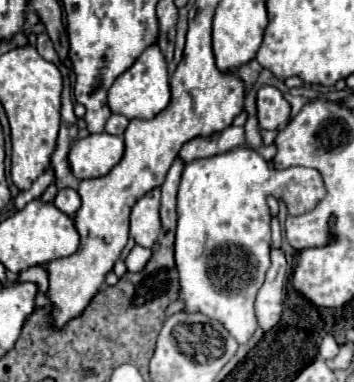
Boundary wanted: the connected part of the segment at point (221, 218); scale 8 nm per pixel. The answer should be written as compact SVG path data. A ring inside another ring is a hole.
M244 146L228 150L224 154L216 154L216 156L210 156L210 158L198 158L194 162L188 162L184 172L182 172L182 182L180 182L180 188L178 188L178 226L176 226L176 246L174 246L176 248L176 268L178 268L178 274L180 274L178 298L184 302L184 312L200 312L200 314L206 314L208 318L222 322L226 326L226 330L230 332L230 336L236 338L238 344L246 344L258 328L256 314L254 314L254 298L256 298L256 292L260 290L260 286L264 282L264 274L270 266L270 212L268 212L268 204L266 204L268 196L290 198L290 204L294 204L294 214L300 216L304 212L314 210L314 206L326 196L326 188L324 188L324 182L322 182L322 176L318 174L318 170L314 170L314 168L276 170L254 148L244 148Z

